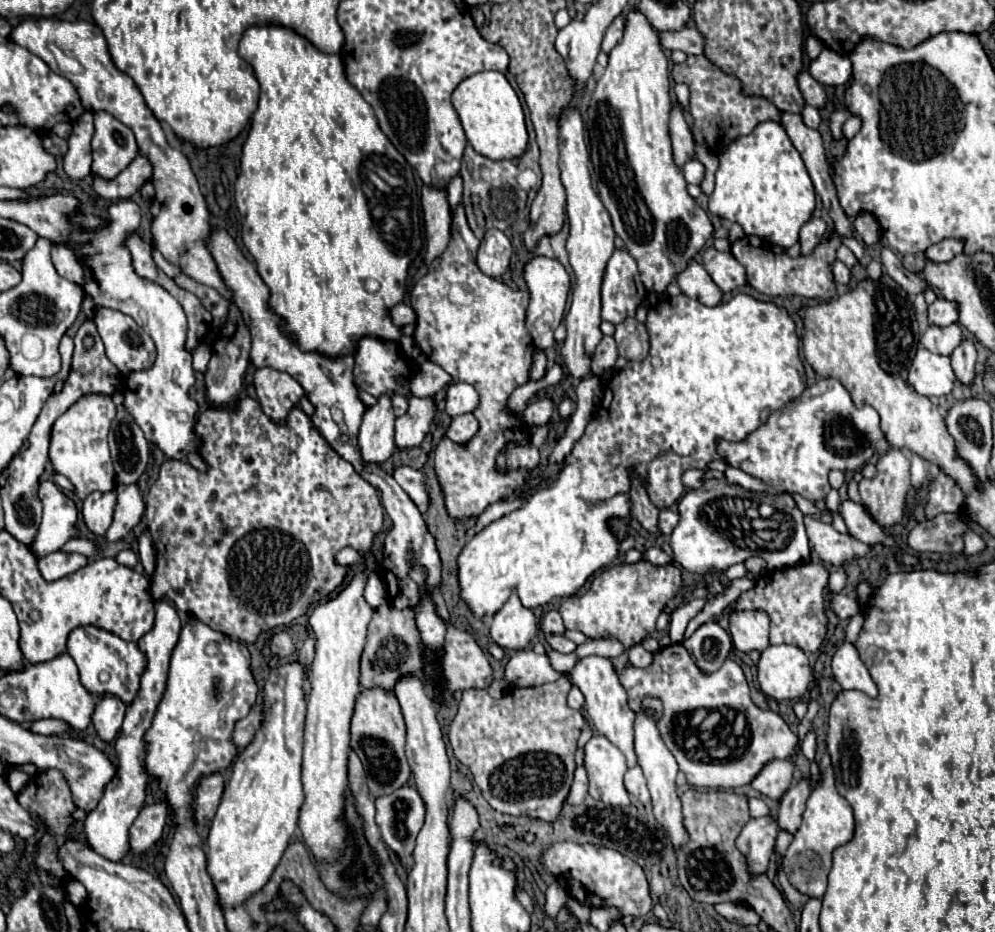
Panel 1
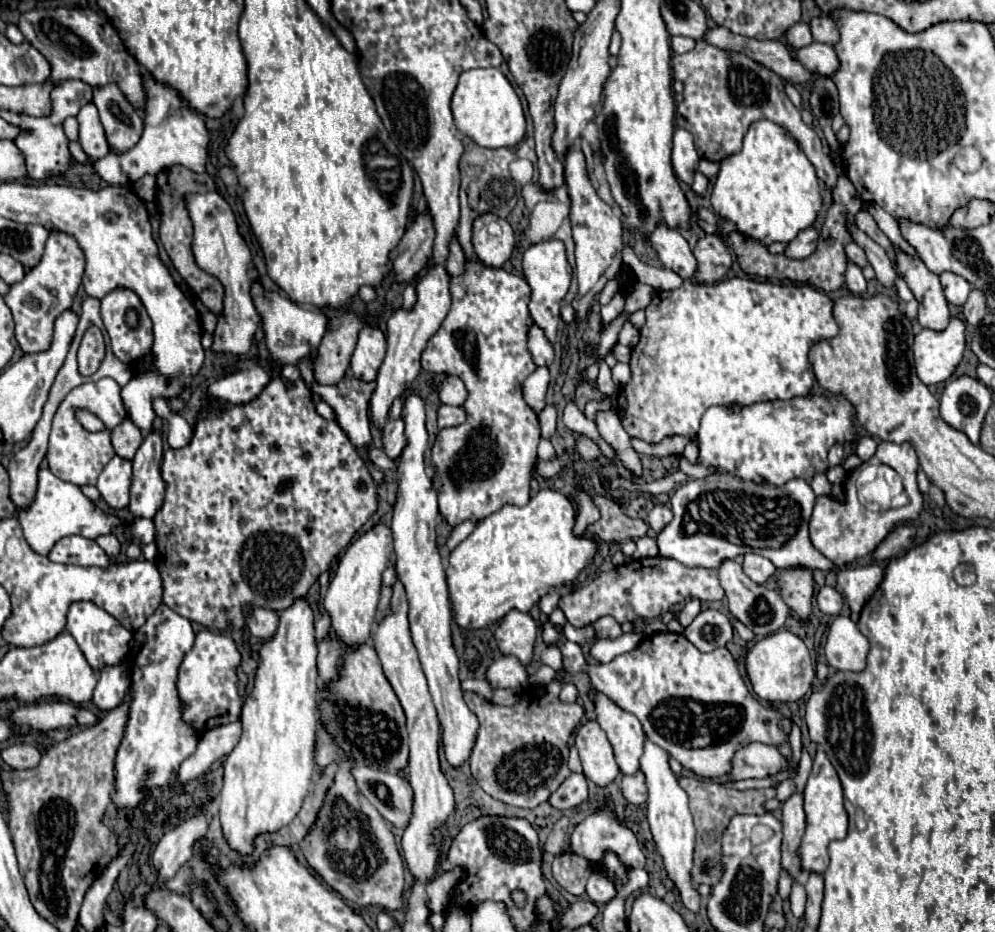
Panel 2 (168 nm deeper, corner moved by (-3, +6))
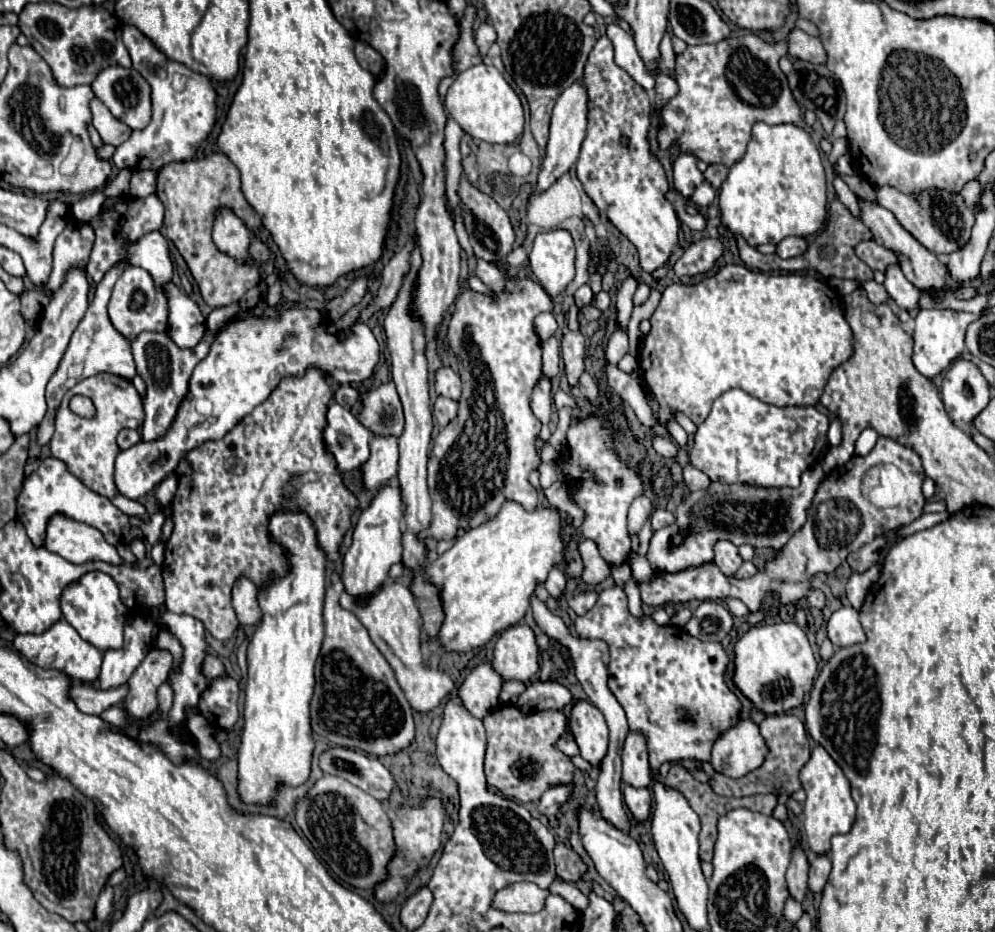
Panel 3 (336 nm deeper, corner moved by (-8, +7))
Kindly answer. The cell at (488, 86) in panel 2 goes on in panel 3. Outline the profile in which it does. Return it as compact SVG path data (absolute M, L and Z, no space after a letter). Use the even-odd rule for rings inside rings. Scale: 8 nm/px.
M475 64L455 78L445 96L445 108L449 116L473 138L491 144L513 144L525 124L525 114L517 92L507 84L495 66Z

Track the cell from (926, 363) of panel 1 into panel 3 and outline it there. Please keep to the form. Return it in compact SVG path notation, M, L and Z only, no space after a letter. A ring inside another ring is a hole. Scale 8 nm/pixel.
M919 310L915 316L915 352L913 352L913 364L925 378L935 378L943 370L947 370L963 352L965 348L965 332L971 322L975 322L979 314L969 312L953 312L953 310Z

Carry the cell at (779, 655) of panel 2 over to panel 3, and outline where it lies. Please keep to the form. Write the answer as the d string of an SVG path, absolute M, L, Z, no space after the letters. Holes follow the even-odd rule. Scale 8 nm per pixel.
M795 622L751 628L735 644L735 684L765 714L781 714L801 706L819 672L811 644ZM781 680L781 682L779 682Z

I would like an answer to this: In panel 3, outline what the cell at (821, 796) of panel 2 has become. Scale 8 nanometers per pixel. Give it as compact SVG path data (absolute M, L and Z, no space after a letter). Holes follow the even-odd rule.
M817 746L811 752L809 762L801 770L801 784L807 792L807 800L803 804L803 834L809 848L823 856L831 850L831 836L847 834L855 820L855 802L849 792L849 780L843 770L835 764L835 760L825 752L823 746Z

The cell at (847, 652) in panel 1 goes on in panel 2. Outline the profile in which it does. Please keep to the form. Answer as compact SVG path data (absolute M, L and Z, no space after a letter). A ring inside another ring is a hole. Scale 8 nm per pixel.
M838 615L838 619L834 619L828 627L824 653L828 665L834 669L862 671L866 667L868 639L858 631L850 617Z

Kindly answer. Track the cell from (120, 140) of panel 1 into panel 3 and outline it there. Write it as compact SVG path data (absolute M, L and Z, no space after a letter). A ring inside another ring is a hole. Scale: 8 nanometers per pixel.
M109 66L91 84L95 96L131 130L143 130L151 120L149 84L135 68Z

